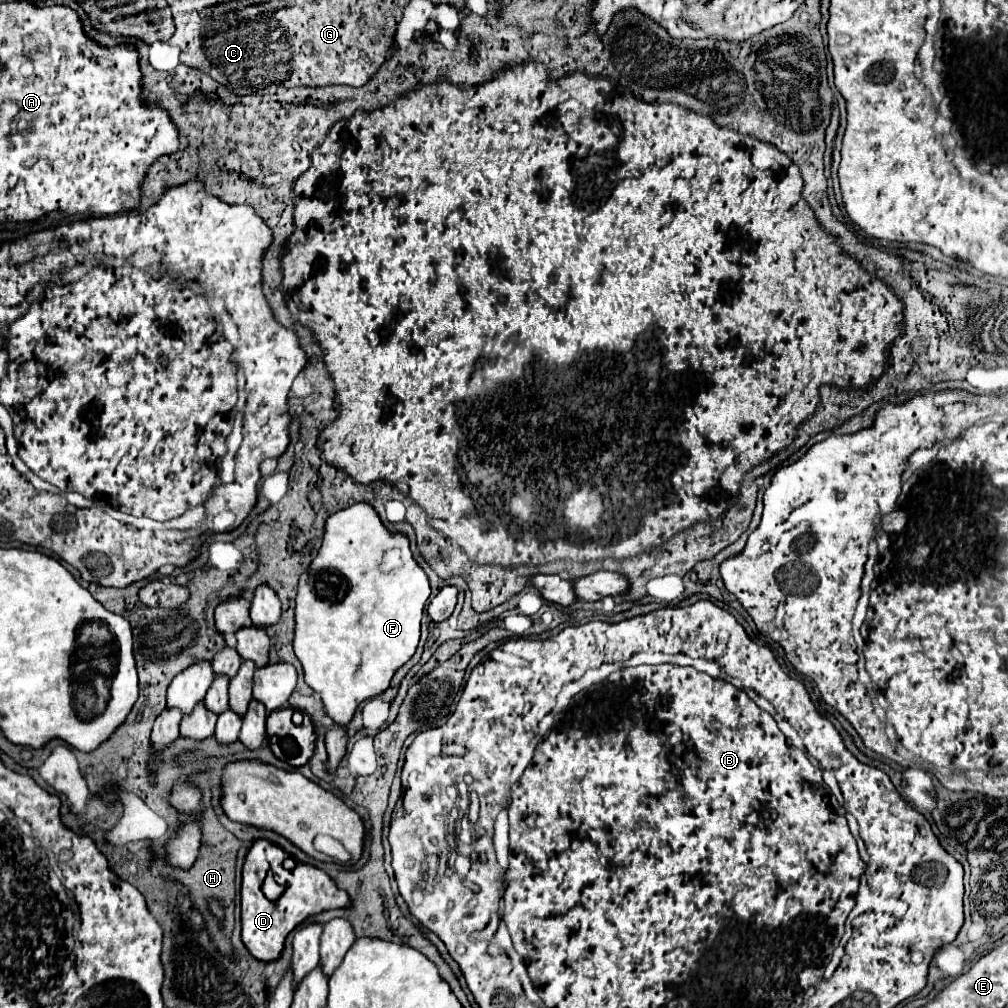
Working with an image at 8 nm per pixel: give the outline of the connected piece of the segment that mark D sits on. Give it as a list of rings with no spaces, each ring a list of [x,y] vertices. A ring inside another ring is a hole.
[[[254,839],[242,867],[242,941],[248,947],[248,951],[260,959],[260,961],[274,961],[278,959],[286,935],[302,923],[306,917],[326,911],[326,909],[338,909],[346,907],[350,903],[350,897],[346,891],[338,889],[336,883],[328,873],[324,873],[318,867],[296,863],[292,871],[282,867],[282,861],[286,859],[286,851],[278,847],[276,843],[268,839]],[[272,871],[274,879],[286,887],[286,891],[276,899],[270,901],[262,893],[262,881],[266,873]]]

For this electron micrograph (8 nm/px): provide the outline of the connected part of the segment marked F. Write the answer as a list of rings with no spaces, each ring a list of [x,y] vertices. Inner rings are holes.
[[[354,503],[346,509],[340,509],[336,511],[334,515],[328,517],[326,525],[324,525],[324,537],[322,537],[322,545],[318,549],[318,555],[312,559],[312,563],[308,565],[308,569],[300,575],[300,581],[298,581],[298,595],[296,595],[296,635],[294,635],[294,653],[298,657],[298,661],[302,663],[302,669],[304,669],[304,681],[308,687],[314,689],[314,693],[320,693],[322,697],[322,703],[324,703],[324,709],[326,713],[330,715],[330,719],[338,725],[346,725],[356,707],[364,701],[364,699],[370,699],[370,697],[376,697],[380,695],[382,691],[388,689],[390,685],[390,679],[392,675],[396,673],[398,667],[402,667],[416,651],[418,647],[418,639],[420,639],[420,619],[422,619],[422,609],[426,605],[430,597],[430,581],[428,581],[428,575],[426,571],[414,561],[412,557],[412,551],[410,551],[410,541],[404,533],[392,533],[378,517],[376,509],[370,505],[370,503]]]

